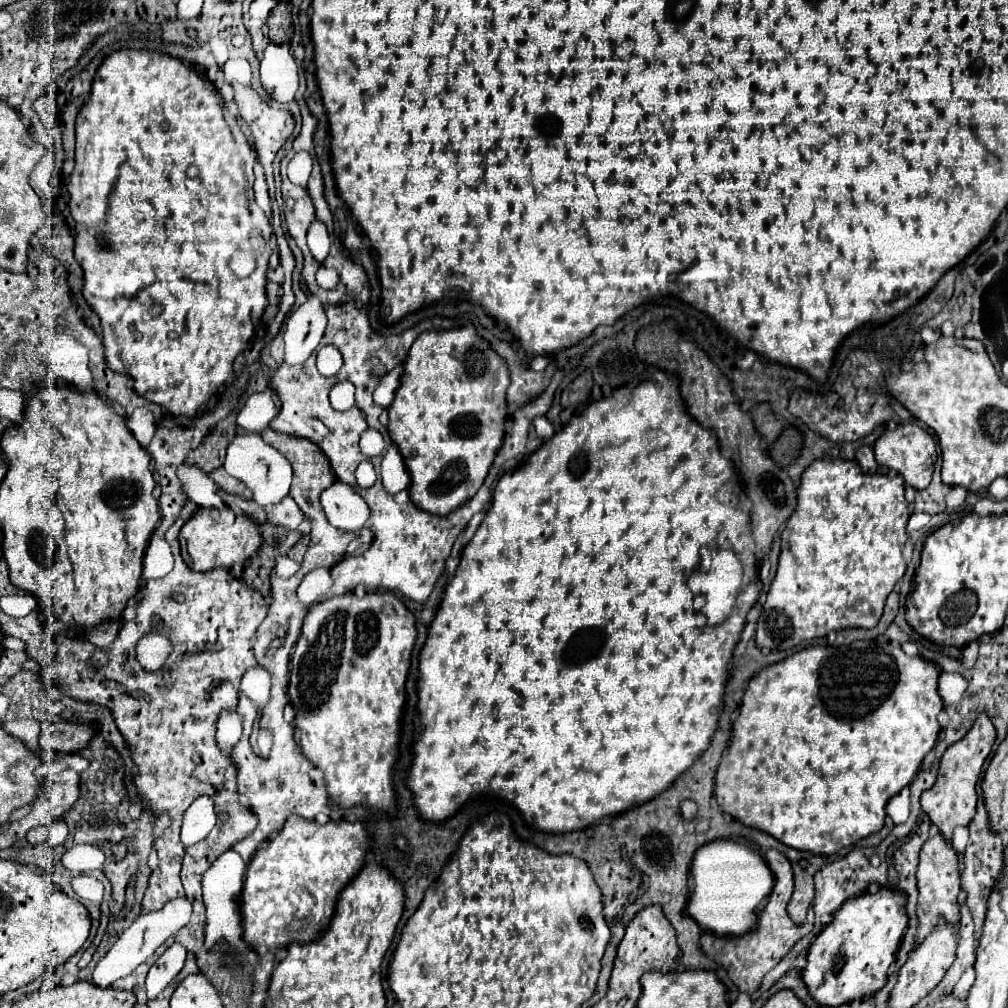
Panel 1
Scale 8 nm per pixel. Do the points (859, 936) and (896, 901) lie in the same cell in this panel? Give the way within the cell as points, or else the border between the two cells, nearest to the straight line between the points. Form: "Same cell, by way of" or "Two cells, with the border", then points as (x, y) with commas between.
Same cell, by way of (860, 942), (884, 925)

